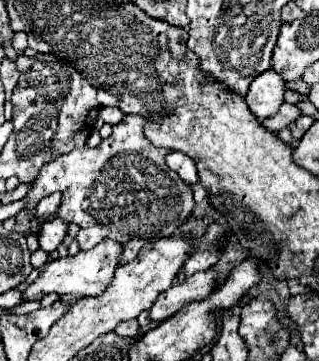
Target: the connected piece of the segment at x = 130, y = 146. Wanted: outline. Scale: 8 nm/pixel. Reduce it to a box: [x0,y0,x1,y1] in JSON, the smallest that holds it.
[25,115,195,263]

